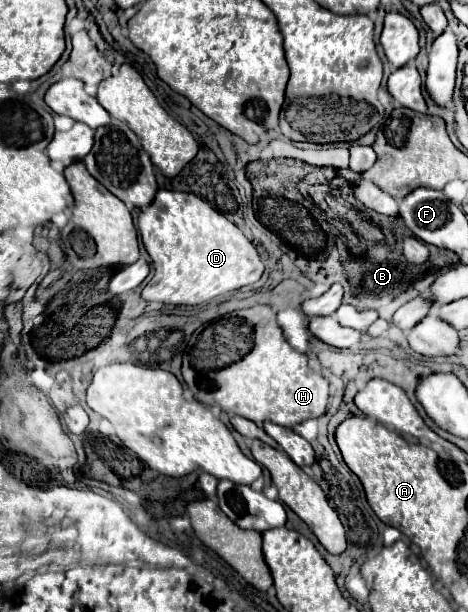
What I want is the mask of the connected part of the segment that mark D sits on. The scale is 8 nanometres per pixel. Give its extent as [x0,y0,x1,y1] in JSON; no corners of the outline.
[137,189,263,305]

